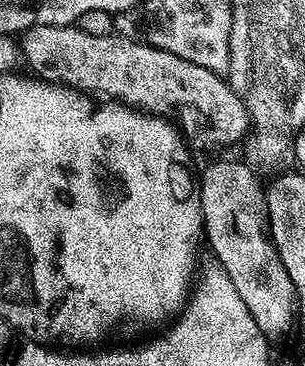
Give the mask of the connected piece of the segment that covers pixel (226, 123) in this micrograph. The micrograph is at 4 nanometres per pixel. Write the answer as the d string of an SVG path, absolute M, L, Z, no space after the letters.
M70 24L33 26L18 37L17 48L21 60L40 80L66 84L88 94L101 92L105 95L102 97L170 118L196 153L238 145L248 131L246 108L224 77L142 40L130 40L118 34L85 34L85 30Z

